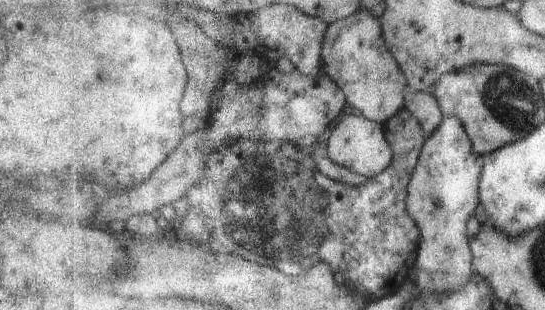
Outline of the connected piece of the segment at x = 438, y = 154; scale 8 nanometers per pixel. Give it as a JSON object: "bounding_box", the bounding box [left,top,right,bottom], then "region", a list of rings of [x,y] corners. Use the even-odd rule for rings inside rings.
{"bounding_box":[408,117,485,293],"region":[[[446,117],[441,123],[441,127],[428,137],[423,153],[419,158],[419,165],[411,180],[408,208],[411,217],[419,224],[421,229],[421,242],[419,249],[419,259],[416,263],[419,271],[418,285],[422,293],[461,293],[474,275],[474,251],[469,241],[469,221],[475,217],[475,211],[481,205],[479,197],[479,185],[483,177],[483,167],[485,167],[483,155],[477,155],[473,151],[473,141],[469,137],[469,132],[465,129],[461,119],[457,117]]]}

